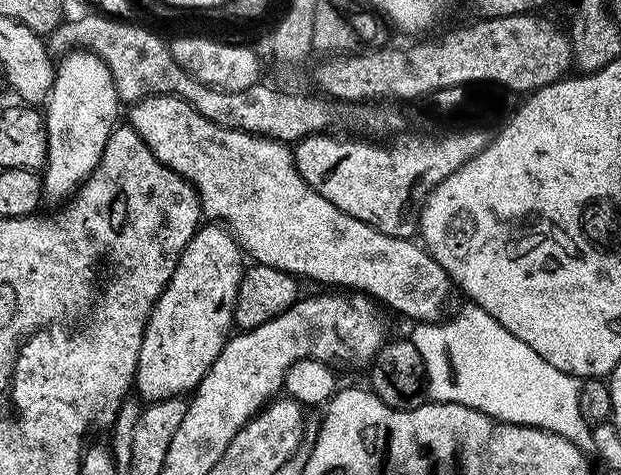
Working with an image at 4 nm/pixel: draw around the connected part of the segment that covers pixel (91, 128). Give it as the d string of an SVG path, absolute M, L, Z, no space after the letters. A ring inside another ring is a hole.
M73 50L60 57L55 68L53 90L49 94L47 107L44 109L45 129L47 130L49 159L43 165L42 191L46 197L57 200L60 196L68 197L81 187L83 181L93 172L103 150L113 133L117 120L119 99L111 70L95 53L86 50Z

